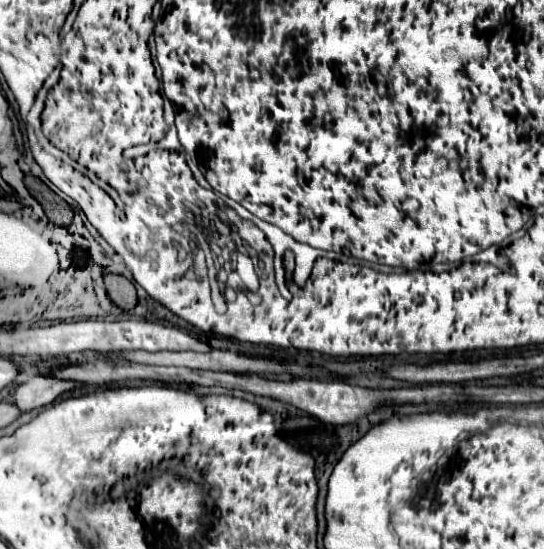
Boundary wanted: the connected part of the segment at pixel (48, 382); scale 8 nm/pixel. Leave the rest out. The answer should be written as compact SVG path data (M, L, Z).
M34 375L32 379L20 383L12 391L10 399L20 411L30 411L52 403L58 395L62 395L64 391L72 391L76 387L82 387L82 385L74 381L58 381L48 375Z

